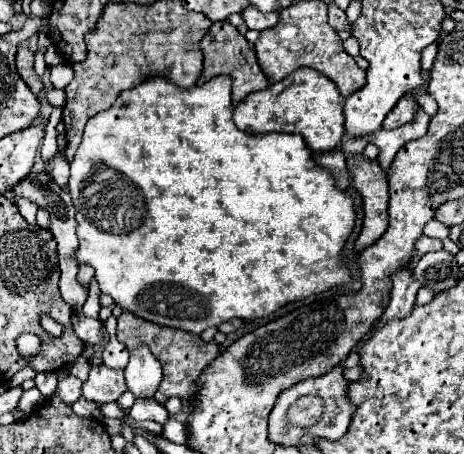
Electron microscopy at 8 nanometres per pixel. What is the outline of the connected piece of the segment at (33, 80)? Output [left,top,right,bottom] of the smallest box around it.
[16,48,44,94]

